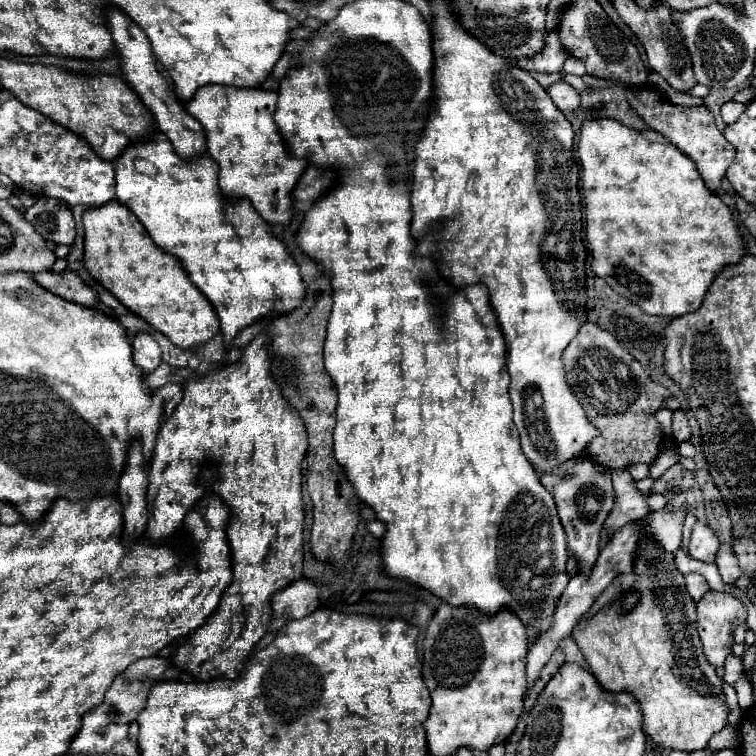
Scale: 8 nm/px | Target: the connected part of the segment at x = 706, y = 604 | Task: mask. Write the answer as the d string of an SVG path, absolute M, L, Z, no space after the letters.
M708 593L702 601L698 601L698 633L702 639L702 647L704 647L704 655L706 661L710 661L710 667L718 669L724 665L726 657L730 655L730 649L734 645L734 629L736 625L746 623L746 607L742 601L738 601L736 597L728 595L728 593Z

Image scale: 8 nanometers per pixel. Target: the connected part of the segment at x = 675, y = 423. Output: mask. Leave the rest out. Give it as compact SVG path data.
M682 409L674 411L674 415L672 415L672 435L678 443L690 439L690 425L688 425L688 419Z

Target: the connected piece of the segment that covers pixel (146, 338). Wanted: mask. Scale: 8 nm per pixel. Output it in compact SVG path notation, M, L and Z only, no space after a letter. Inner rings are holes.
M138 333L132 339L132 351L134 351L134 363L148 375L154 373L154 369L160 365L160 347L148 333Z

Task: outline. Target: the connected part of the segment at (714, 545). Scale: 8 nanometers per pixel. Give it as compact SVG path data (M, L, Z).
M696 523L694 531L692 531L692 539L690 539L690 557L700 559L700 561L714 561L716 553L718 553L718 537L714 535L714 531L704 525L704 523Z

